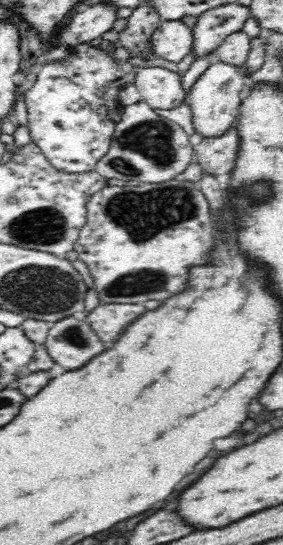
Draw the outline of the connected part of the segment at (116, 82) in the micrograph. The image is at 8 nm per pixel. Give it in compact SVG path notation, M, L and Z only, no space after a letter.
M82 43L74 47L68 55L67 64L46 64L37 75L37 81L25 93L25 102L28 111L27 126L30 128L30 137L50 160L54 168L70 173L94 170L96 162L110 147L110 139L114 135L115 123L121 118L122 105L118 99L118 92L129 81L133 81L138 68L126 64L114 62L111 48L108 46L90 47L88 43Z

